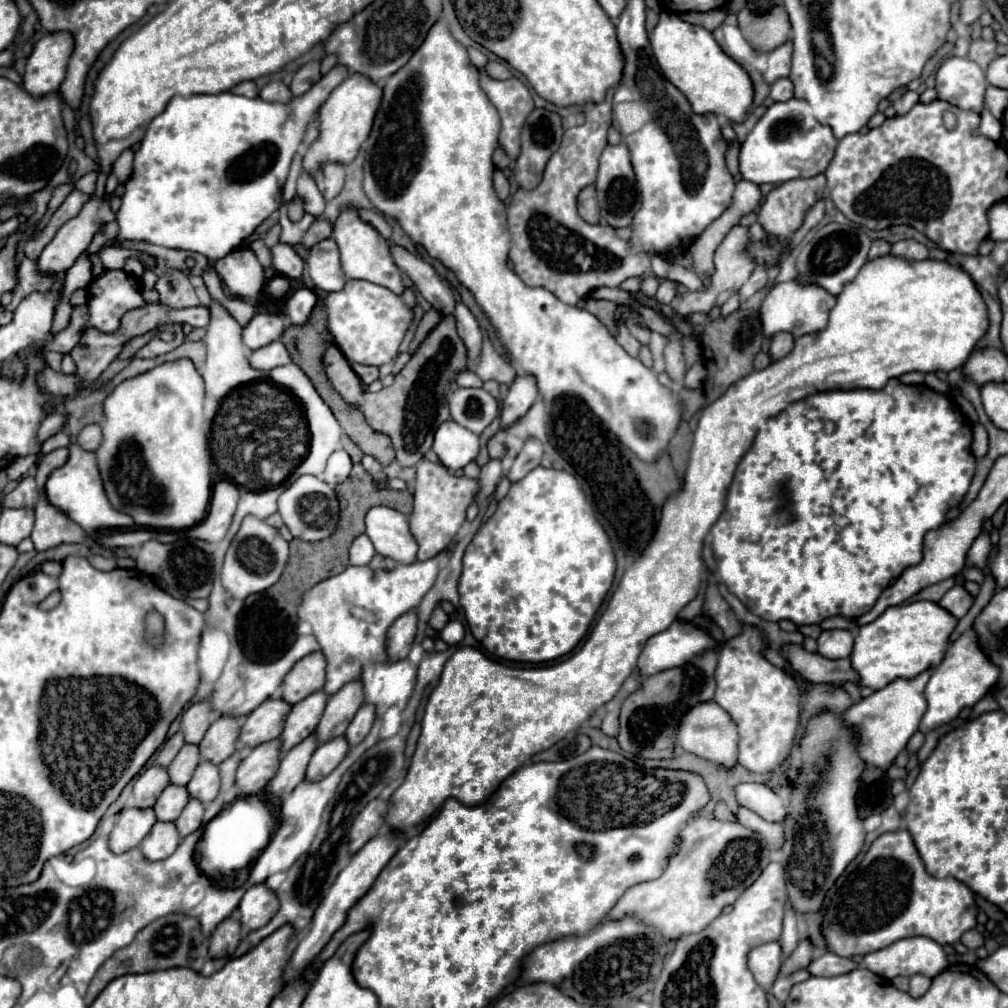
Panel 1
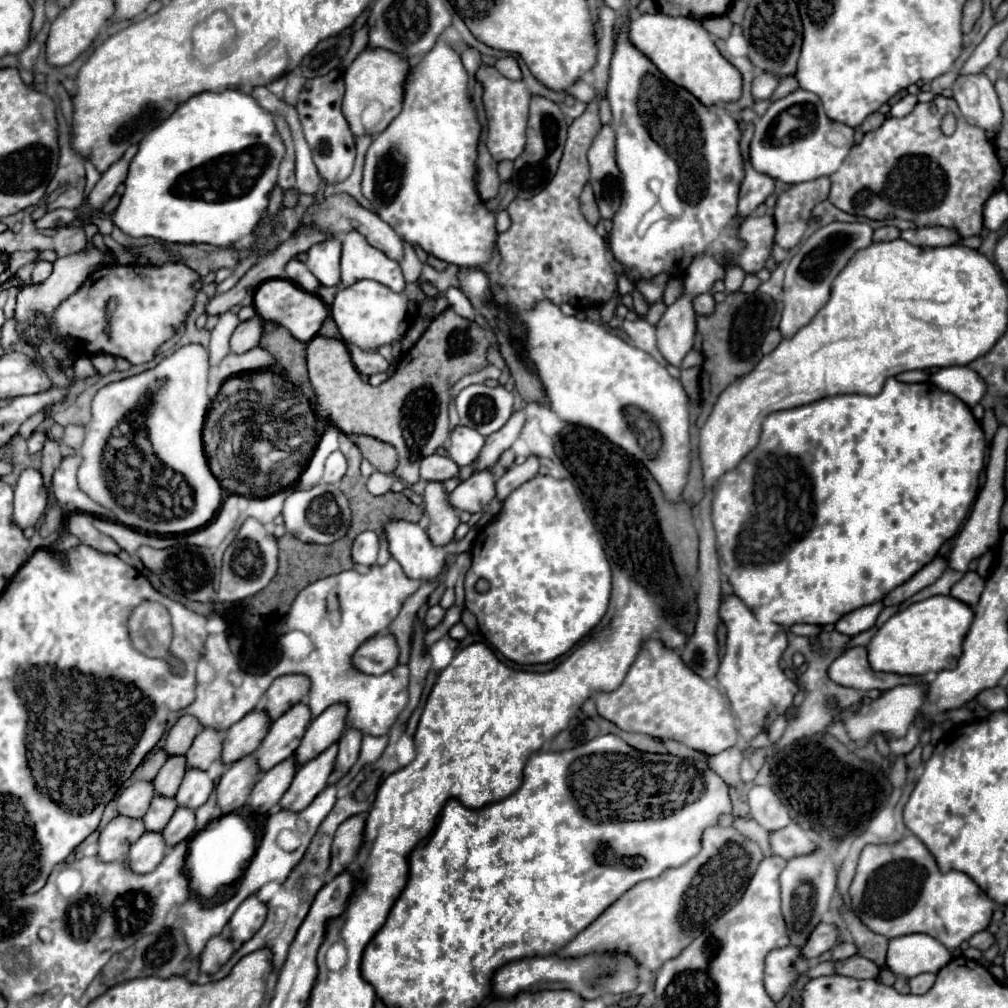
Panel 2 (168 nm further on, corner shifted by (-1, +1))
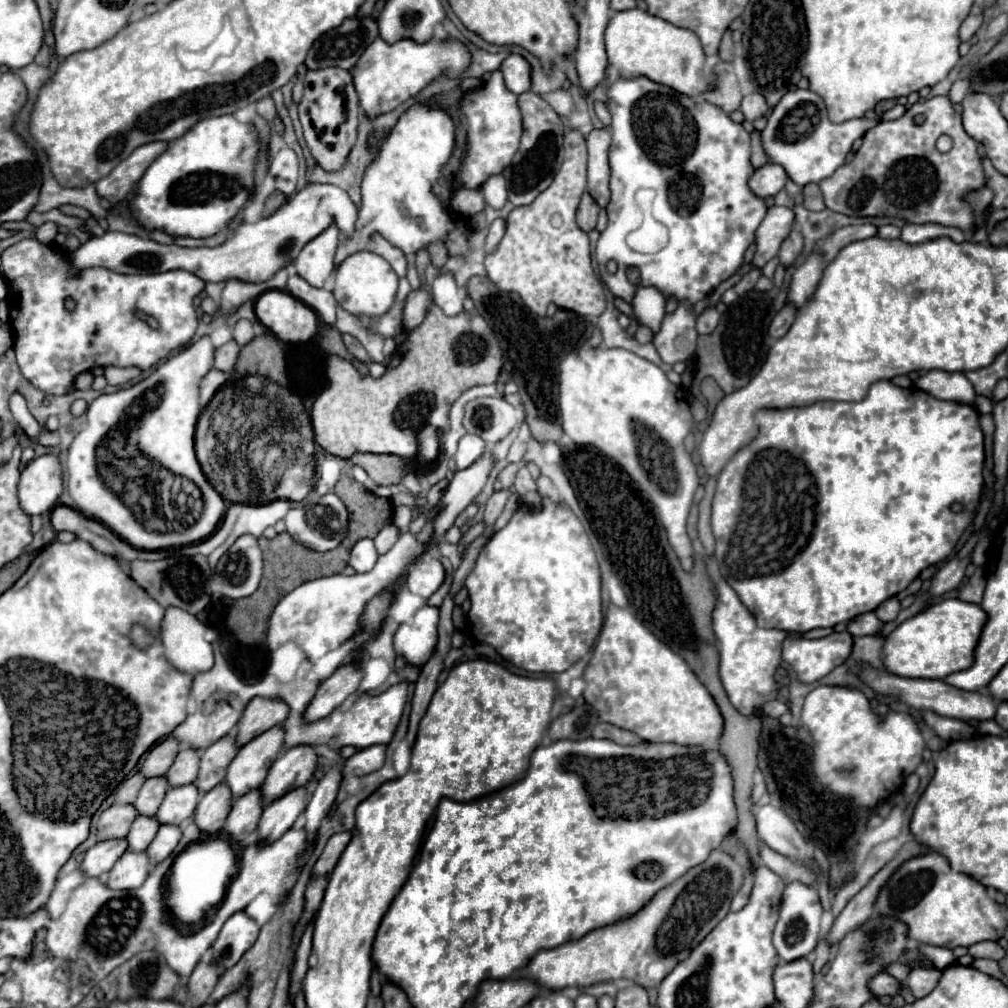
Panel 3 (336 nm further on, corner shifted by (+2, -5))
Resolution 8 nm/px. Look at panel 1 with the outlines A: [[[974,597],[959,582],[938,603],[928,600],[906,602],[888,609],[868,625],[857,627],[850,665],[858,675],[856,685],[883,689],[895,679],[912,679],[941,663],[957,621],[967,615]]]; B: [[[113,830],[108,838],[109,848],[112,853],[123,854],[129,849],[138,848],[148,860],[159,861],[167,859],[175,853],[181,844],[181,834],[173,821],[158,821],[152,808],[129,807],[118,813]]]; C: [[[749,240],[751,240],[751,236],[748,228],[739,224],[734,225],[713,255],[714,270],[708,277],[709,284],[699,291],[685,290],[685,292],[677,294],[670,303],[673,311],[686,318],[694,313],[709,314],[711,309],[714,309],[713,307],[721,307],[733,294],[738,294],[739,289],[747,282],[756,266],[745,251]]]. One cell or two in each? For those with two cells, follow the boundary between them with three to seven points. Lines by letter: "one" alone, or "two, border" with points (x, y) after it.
A: two, border (937, 604), (947, 611), (957, 620)
B: two, border (158, 822), (146, 833), (137, 845), (138, 847)
C: one

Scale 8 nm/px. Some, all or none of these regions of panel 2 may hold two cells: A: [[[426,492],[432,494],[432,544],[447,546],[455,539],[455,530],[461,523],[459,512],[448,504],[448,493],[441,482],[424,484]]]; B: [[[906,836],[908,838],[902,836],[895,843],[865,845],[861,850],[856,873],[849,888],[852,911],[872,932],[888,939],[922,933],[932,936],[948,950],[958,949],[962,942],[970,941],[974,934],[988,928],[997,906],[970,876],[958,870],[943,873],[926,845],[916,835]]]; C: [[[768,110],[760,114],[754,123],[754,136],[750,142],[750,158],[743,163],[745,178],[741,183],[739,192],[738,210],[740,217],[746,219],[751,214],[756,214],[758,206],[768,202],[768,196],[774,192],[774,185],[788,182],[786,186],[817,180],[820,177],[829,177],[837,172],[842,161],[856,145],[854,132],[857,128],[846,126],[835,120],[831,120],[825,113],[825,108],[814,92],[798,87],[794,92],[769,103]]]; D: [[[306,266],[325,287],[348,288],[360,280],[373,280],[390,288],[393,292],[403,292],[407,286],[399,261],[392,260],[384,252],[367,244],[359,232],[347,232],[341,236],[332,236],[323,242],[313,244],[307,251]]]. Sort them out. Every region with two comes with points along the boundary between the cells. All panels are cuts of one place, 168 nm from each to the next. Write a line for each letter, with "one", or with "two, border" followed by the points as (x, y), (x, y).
A: one
B: one
C: two, border (749, 160), (757, 171), (765, 172), (779, 182)
D: two, border (340, 236), (339, 261), (339, 286)

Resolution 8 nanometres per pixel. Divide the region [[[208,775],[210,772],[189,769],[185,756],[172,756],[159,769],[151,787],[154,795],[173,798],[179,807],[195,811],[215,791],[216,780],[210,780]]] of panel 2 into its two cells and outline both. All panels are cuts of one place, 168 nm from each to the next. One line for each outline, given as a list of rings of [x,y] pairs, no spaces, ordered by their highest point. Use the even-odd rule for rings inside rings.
[[[185,756],[167,758],[154,780],[151,781],[154,795],[164,796],[167,799],[173,798],[178,792],[179,785],[182,784],[183,776],[188,769]]]
[[[197,768],[186,770],[182,784],[173,796],[175,803],[191,811],[198,810],[215,791],[216,780],[210,780],[208,775],[211,775],[210,772],[198,771]]]

